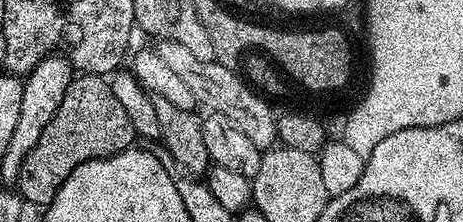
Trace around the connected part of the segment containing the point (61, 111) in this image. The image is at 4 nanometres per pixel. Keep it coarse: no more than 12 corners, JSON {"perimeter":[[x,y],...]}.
{"perimeter":[[77,75],[19,195],[47,206],[82,162],[125,152],[137,136],[103,76]]}

